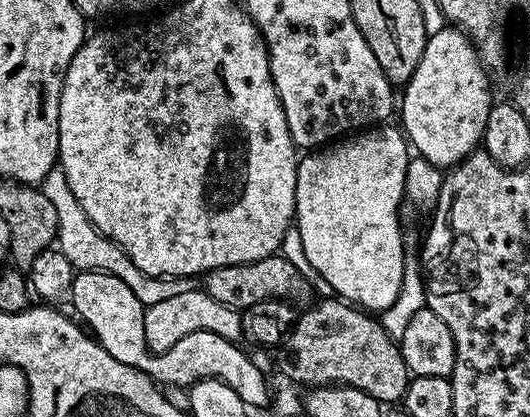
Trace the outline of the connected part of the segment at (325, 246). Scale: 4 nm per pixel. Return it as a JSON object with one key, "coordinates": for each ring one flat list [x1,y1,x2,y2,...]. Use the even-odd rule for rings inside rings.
{"coordinates":[[370,126,356,134,346,135,320,150,310,151,302,155,297,162,297,210,295,223,302,235,303,254,310,269,317,271,331,287,340,299,370,313,382,314,399,298,400,286,403,285,403,276,407,254,405,254,405,240,401,237,401,220,397,215,403,212,403,201,405,199,405,179,407,178,408,162,411,157,411,145,402,129,385,128,389,126]]}

